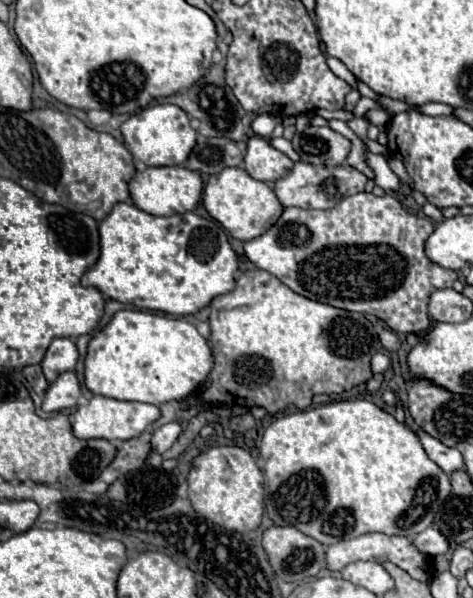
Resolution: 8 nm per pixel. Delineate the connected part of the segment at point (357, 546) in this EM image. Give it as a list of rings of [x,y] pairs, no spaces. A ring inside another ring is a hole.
[[[362,534],[358,538],[352,540],[342,540],[336,542],[334,546],[326,548],[326,566],[328,570],[342,570],[346,564],[350,562],[358,562],[358,560],[370,560],[370,562],[392,562],[398,568],[402,568],[404,572],[408,572],[412,578],[420,580],[420,582],[430,582],[430,566],[428,566],[428,558],[420,552],[416,552],[416,548],[412,546],[412,540],[406,536],[386,536],[386,534]]]

